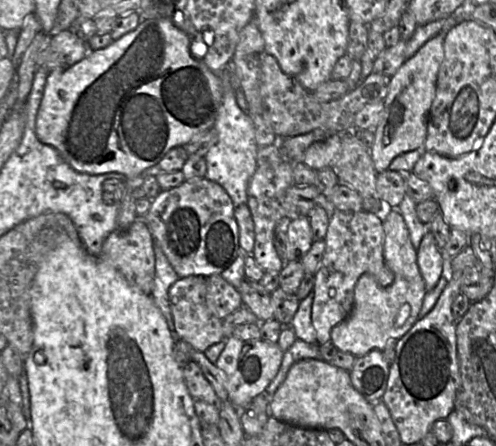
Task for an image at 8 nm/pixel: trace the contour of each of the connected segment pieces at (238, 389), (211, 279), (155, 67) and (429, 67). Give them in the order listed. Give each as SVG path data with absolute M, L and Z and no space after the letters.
M229 336L215 363L224 376L228 400L240 410L244 409L257 395L266 392L267 386L279 371L284 353L277 343L262 339L241 340Z
M220 274L207 277L206 303L212 314L219 319L226 318L243 305L238 288Z
M146 19L142 20L133 31L126 33L105 48L96 51L88 49L83 59L65 71L48 73L36 115L35 133L41 143L54 148L61 158L79 173L100 175L115 172L124 175L125 181L138 181L144 170L157 165L172 148L186 146L194 138L214 126L222 96L223 85L220 75L212 72L202 59L193 54L189 36L169 19Z
M436 35L400 66L390 78L384 98L384 110L374 128L374 142L369 149L377 173L387 169L395 157L417 149L423 149L427 136L427 121L435 97L437 76L444 58L443 36Z

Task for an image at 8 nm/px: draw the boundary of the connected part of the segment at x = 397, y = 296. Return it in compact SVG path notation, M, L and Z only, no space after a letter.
M395 209L382 210L384 244L383 255L387 268L393 273L393 282L381 286L369 273L363 274L354 288L354 303L349 316L331 331L331 342L339 351L349 352L355 357L372 350L385 348L389 340L398 340L419 319L419 313L427 292L417 264L414 248L403 217Z

